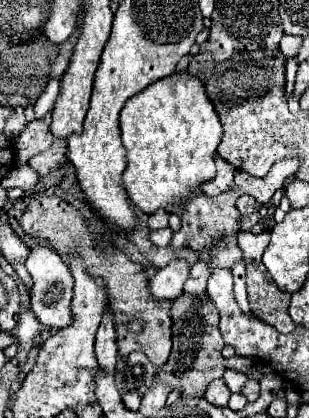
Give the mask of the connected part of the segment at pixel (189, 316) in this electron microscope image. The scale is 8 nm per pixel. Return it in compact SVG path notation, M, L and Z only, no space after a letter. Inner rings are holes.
M182 293L172 305L172 353L158 371L160 377L168 381L168 387L178 389L182 397L204 397L210 381L220 379L226 371L220 355L224 349L224 339L220 335L218 321L218 309L212 305L208 293L202 299Z

